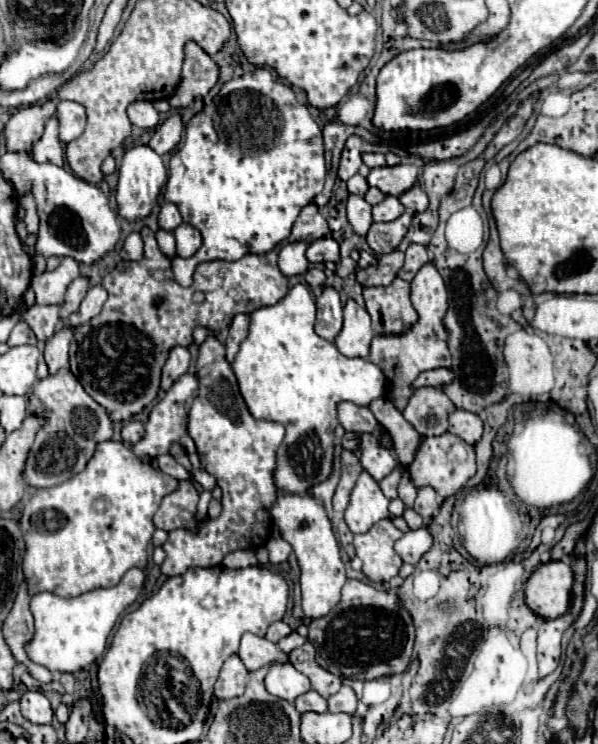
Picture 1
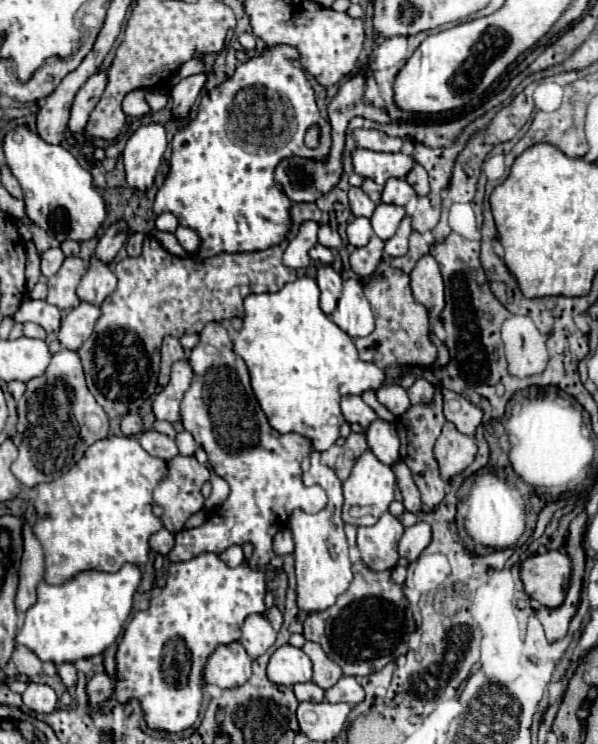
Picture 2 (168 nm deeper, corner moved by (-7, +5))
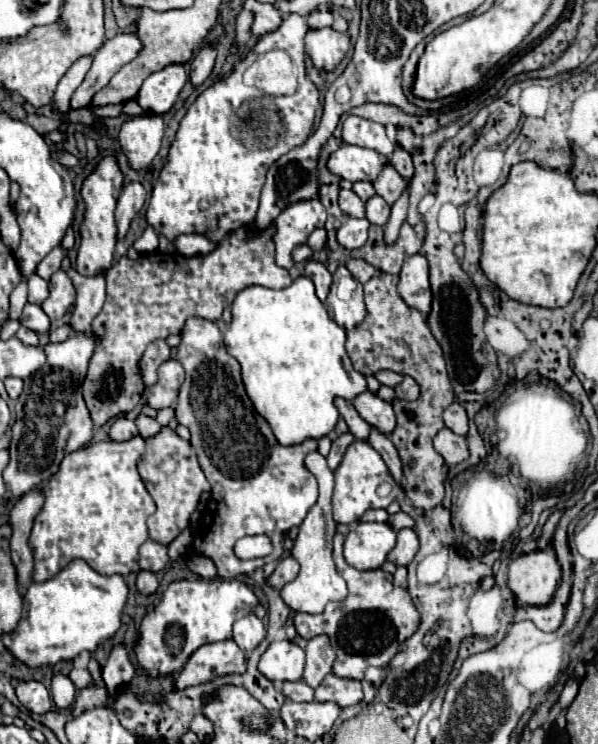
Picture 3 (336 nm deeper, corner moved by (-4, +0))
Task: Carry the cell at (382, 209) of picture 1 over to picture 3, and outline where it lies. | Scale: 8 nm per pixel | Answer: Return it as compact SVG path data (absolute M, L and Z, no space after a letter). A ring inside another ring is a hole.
M385 166L373 186L375 186L377 194L391 206L403 194L403 190L407 188L407 182L395 172L393 166Z

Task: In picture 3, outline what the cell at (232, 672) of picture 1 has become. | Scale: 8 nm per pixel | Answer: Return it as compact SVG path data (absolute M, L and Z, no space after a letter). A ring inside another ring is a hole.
M233 640L213 642L201 646L185 664L177 678L177 688L189 688L211 682L227 674L245 672L245 654Z

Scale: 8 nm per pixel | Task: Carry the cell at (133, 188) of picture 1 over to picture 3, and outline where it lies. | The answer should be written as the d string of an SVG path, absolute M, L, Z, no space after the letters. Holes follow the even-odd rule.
M153 114L135 116L121 126L119 132L121 150L127 156L127 162L133 170L143 170L151 166L153 158L161 148L163 128L165 126L161 116Z

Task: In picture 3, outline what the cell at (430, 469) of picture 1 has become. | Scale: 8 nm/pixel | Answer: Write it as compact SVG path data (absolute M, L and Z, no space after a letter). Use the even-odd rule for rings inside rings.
M443 428L435 440L435 450L443 456L447 466L457 466L469 458L469 448L467 448L467 438L453 434L449 428Z

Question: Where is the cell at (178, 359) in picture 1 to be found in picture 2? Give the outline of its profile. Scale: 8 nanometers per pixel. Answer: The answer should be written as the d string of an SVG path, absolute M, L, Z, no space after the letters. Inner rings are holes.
M164 337L162 343L162 361L160 361L160 375L158 375L158 385L164 387L170 381L170 367L174 361L184 359L182 345L176 337Z

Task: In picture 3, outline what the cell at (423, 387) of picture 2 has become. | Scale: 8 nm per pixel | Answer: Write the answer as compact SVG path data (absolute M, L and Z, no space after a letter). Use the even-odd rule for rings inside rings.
M405 376L403 384L399 384L395 388L395 394L399 400L417 400L419 398L419 384L411 376Z

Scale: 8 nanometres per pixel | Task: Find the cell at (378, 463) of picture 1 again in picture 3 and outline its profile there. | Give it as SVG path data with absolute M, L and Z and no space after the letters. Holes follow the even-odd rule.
M363 392L353 400L353 406L357 408L359 416L363 416L363 420L367 420L367 424L377 428L385 436L389 436L395 430L393 406L385 400L381 400L379 396L375 396L371 392Z

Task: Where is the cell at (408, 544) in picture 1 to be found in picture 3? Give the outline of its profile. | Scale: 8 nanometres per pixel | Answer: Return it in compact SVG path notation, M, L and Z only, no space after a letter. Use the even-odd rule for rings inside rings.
M403 528L397 532L397 544L395 548L387 554L387 560L393 562L395 566L407 566L419 550L419 538L413 528Z

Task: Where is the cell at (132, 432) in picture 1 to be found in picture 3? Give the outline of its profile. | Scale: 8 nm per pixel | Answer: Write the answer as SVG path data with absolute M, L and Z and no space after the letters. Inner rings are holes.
M119 416L119 418L113 422L111 430L109 430L109 436L111 436L111 440L115 440L115 442L125 442L125 440L137 436L137 434L139 434L139 432L137 432L135 422L129 420L129 418L125 418L125 416Z

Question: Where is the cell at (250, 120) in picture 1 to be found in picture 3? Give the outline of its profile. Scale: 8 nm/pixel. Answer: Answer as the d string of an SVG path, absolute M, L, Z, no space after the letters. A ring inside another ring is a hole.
M283 20L283 24L263 36L231 74L209 86L183 116L177 138L169 148L167 162L153 186L147 206L147 222L167 240L179 234L203 234L217 244L223 236L255 220L259 194L265 184L267 168L289 150L303 146L313 132L313 118L319 106L319 92L305 80L303 36L307 20ZM285 50L291 56L297 92L289 98L267 96L255 86L245 86L243 72L259 54Z

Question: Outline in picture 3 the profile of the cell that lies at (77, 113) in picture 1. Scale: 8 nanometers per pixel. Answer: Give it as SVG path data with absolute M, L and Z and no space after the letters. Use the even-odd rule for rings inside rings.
M117 34L101 44L99 52L95 52L93 66L87 72L83 84L75 90L71 98L71 110L87 108L101 88L109 84L115 72L119 72L127 62L131 62L141 50L141 42L135 34Z

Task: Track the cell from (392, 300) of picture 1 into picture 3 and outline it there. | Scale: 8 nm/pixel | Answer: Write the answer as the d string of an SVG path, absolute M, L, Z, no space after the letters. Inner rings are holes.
M379 272L367 284L363 284L367 316L355 330L347 332L347 352L349 352L349 358L353 362L353 368L361 374L375 374L379 370L391 370L391 372L397 372L397 374L411 376L421 386L419 400L415 400L415 402L395 400L393 402L395 416L397 416L397 428L391 434L391 442L395 444L395 448L399 452L399 458L403 462L403 490L405 490L405 496L413 502L415 508L431 510L431 508L441 504L441 500L443 500L443 482L445 482L445 462L433 450L433 436L445 426L441 414L455 400L455 394L453 394L453 388L451 388L451 382L449 382L449 376L447 376L447 370L445 370L445 360L443 360L441 346L433 338L425 316L419 310L413 310L403 302L403 298L397 292L397 282L399 282L399 276Z

